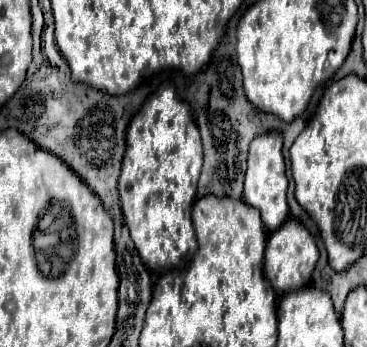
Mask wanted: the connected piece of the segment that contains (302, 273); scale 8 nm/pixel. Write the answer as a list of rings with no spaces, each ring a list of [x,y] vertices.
[[[287,219],[287,223],[281,229],[277,229],[275,233],[271,233],[267,239],[263,271],[275,291],[287,293],[293,289],[307,287],[311,283],[311,273],[317,263],[317,257],[319,257],[319,251],[317,251],[317,245],[315,245],[311,233],[297,219]]]

